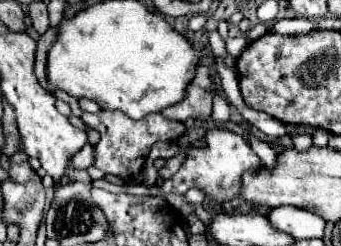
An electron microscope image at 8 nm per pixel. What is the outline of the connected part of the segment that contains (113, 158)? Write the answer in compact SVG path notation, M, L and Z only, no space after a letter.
M99 110L99 112L81 114L83 122L87 126L91 126L93 130L97 130L101 134L99 142L95 144L95 160L93 166L107 172L107 174L115 174L119 178L131 178L141 170L141 158L147 158L151 146L157 140L167 140L167 138L177 138L185 132L185 126L181 122L173 122L173 120L165 120L161 114L149 114L147 118L141 120L129 120L127 114L123 114L121 110L111 112L111 110Z

